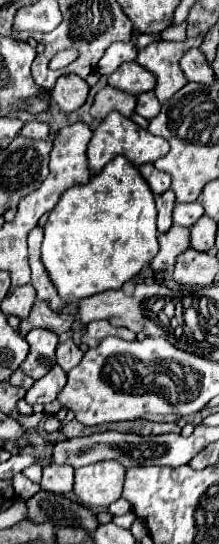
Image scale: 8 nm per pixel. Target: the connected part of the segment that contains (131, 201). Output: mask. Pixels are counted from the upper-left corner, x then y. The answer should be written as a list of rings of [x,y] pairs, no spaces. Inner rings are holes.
[[[121,155],[109,161],[101,173],[93,175],[89,183],[71,187],[69,193],[63,193],[55,209],[49,213],[41,247],[41,261],[59,297],[65,301],[67,297],[85,299],[109,289],[119,289],[125,281],[135,277],[159,251],[156,222],[155,195],[151,193],[147,181],[141,177],[137,167],[133,167],[129,159]]]

